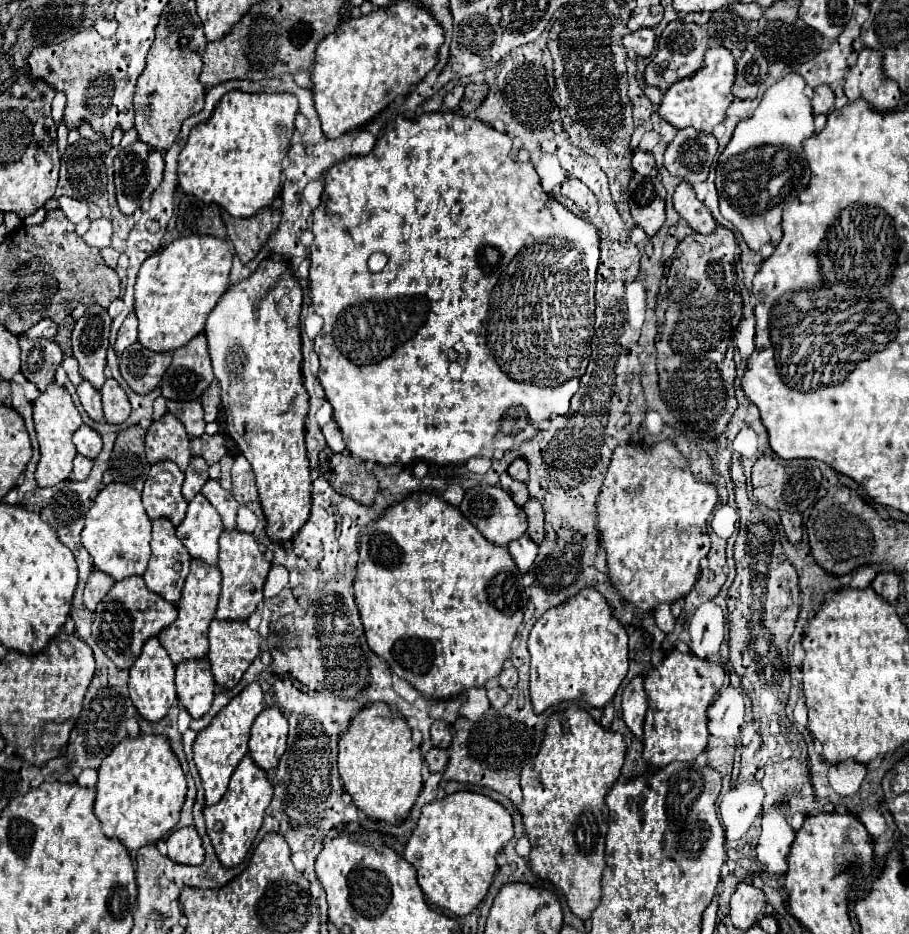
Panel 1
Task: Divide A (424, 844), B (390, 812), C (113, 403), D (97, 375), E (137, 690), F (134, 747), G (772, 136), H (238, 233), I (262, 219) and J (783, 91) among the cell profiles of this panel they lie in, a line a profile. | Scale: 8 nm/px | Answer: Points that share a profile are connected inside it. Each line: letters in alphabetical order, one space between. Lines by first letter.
A
B
C
D
E
F
G J
H I

